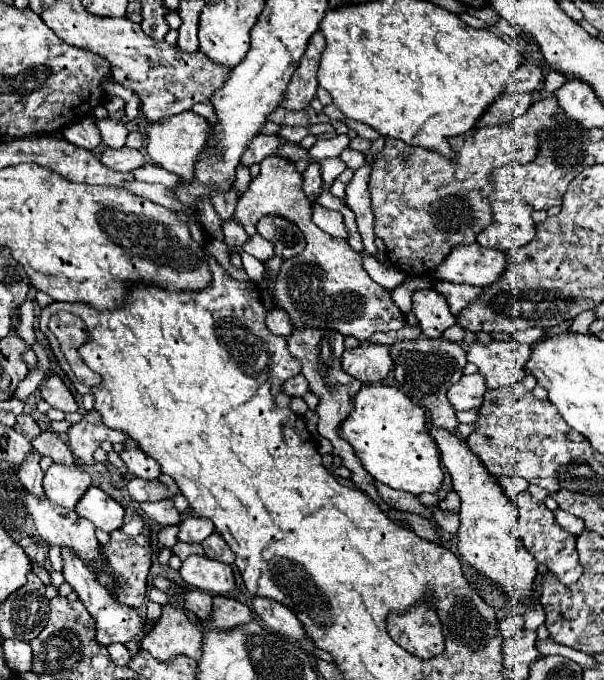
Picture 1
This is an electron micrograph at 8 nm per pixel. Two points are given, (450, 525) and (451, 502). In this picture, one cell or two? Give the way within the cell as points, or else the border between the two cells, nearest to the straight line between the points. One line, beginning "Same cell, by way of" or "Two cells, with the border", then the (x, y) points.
Two cells, with the border (438, 505), (444, 511), (453, 511), (454, 513), (459, 513)

